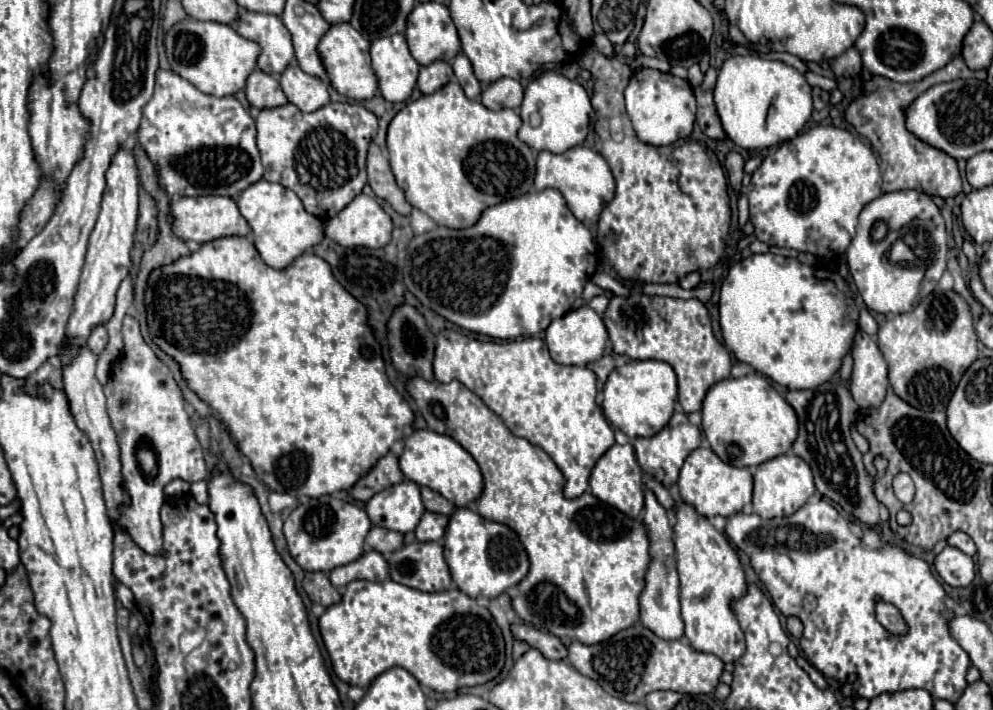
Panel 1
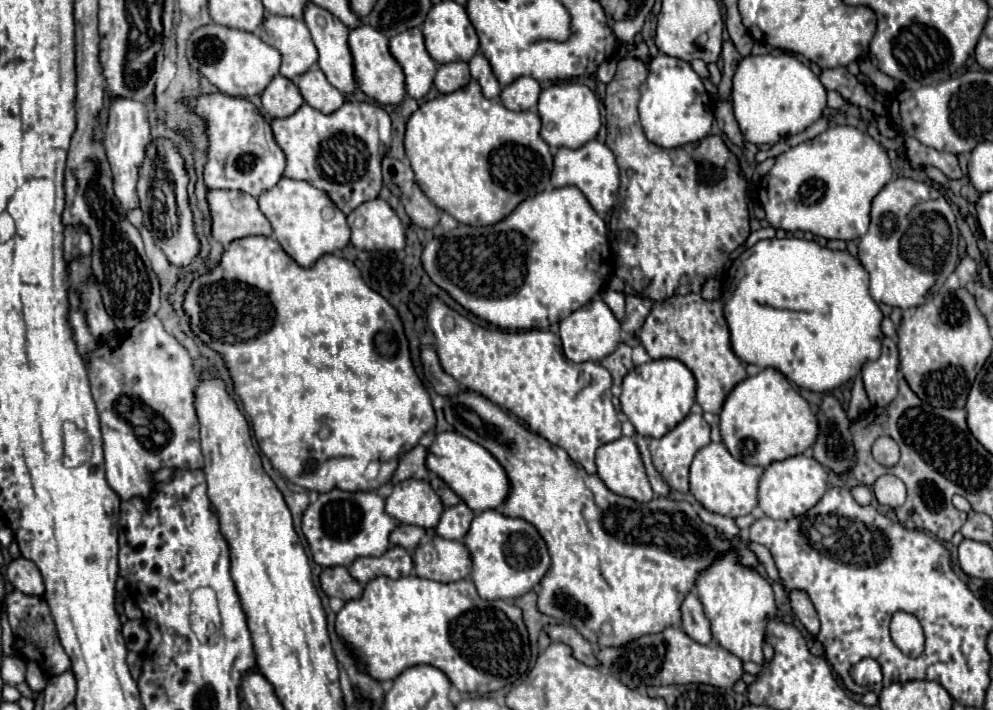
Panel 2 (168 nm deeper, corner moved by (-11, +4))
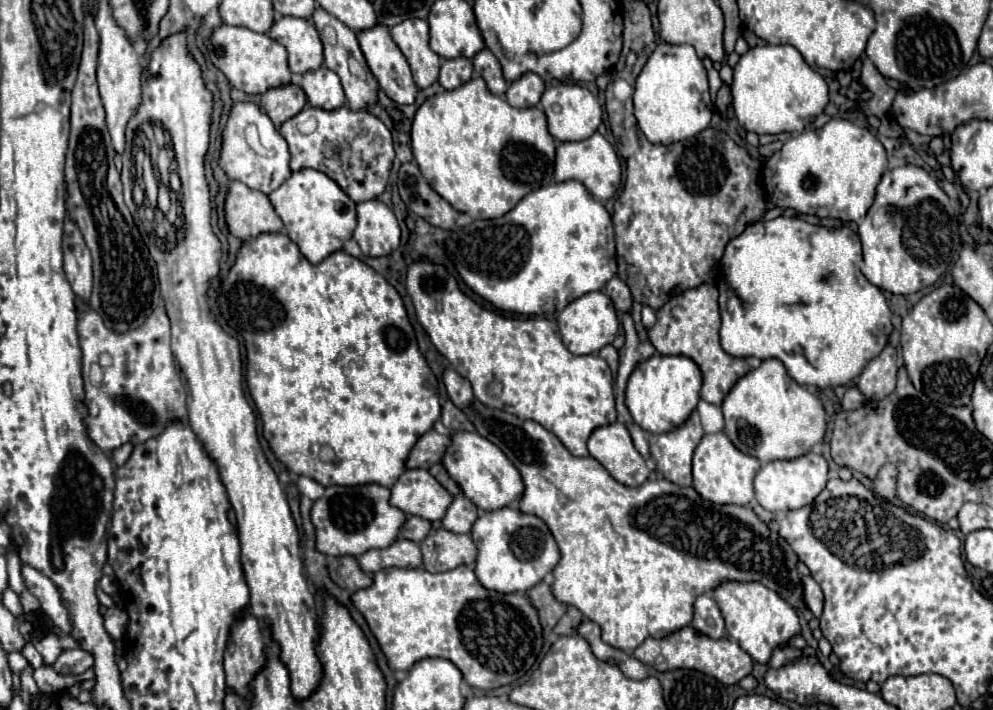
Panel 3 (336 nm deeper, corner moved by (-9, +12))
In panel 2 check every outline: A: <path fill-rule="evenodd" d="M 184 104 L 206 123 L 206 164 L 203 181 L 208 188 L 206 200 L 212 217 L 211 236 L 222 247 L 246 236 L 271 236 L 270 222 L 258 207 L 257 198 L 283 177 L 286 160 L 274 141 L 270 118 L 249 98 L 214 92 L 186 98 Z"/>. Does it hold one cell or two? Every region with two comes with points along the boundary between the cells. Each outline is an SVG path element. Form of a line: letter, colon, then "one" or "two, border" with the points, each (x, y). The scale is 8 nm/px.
A: two, border (208, 189), (239, 189), (256, 199)

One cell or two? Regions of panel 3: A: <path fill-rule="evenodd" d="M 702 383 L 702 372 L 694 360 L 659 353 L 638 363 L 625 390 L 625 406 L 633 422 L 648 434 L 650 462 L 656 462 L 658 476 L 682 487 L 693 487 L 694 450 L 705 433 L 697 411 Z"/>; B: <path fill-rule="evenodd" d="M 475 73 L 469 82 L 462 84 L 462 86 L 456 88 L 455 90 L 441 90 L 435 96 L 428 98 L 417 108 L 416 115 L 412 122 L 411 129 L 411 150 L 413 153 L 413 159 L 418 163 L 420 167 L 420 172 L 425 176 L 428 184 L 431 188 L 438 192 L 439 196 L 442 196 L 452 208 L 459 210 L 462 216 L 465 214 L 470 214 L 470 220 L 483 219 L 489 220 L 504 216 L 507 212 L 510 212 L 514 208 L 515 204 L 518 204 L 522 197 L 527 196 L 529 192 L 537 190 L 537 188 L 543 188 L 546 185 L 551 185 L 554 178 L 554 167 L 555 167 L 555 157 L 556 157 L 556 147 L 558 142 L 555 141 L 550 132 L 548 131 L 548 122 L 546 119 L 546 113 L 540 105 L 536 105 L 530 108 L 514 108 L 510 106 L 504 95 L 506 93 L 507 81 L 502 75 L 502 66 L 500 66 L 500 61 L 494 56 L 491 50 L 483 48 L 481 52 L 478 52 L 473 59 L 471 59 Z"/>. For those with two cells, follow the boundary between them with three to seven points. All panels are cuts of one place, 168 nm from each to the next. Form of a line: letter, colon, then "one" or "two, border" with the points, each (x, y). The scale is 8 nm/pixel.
A: two, border (696, 411), (679, 426), (670, 431), (664, 433), (651, 432), (648, 434)
B: two, border (474, 74), (478, 74), (494, 94), (503, 97)

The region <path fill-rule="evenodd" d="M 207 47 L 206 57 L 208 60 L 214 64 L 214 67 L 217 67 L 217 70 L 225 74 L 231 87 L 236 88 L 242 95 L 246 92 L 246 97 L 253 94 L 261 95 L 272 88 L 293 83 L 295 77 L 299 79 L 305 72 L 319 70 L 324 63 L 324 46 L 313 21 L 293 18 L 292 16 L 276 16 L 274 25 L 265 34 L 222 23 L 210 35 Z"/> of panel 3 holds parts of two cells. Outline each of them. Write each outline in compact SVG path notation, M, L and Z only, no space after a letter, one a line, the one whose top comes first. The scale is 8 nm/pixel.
M276 16L267 35L286 48L294 77L299 79L305 72L319 70L323 65L324 46L313 21Z
M222 23L210 35L207 42L206 57L222 71L231 87L240 91L240 94L261 95L272 88L286 86L293 83L295 77L289 68L288 53L282 44L272 40L270 36L254 32L248 28L230 26Z

